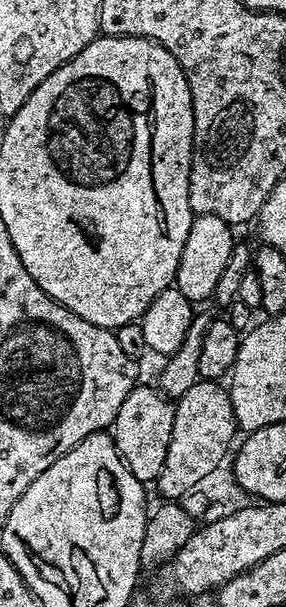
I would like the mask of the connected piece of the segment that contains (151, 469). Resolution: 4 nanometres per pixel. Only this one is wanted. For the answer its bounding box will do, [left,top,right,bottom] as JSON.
[113,386,175,482]

